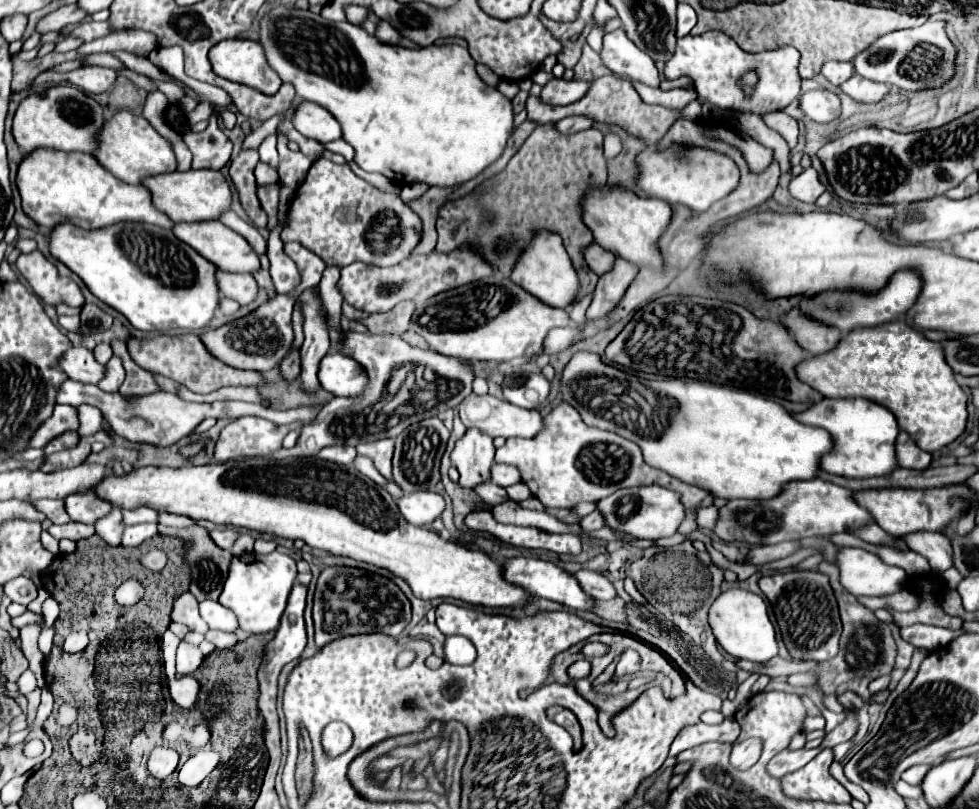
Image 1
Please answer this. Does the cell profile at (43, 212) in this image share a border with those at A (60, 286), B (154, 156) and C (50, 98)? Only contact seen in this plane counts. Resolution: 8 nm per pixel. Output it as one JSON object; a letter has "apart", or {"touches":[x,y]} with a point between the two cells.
{"A":"apart","B":{"touches":[112,173]},"C":{"touches":[59,150]}}

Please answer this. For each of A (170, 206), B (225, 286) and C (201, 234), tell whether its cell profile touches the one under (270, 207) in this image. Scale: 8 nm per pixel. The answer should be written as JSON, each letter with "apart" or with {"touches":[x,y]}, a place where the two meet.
{"A":"apart","B":"apart","C":"apart"}

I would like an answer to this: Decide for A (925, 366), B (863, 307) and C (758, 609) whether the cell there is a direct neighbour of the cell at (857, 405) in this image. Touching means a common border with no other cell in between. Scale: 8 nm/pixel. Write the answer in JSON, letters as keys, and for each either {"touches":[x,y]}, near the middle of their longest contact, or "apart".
{"A":{"touches":[872,401]},"B":"apart","C":"apart"}

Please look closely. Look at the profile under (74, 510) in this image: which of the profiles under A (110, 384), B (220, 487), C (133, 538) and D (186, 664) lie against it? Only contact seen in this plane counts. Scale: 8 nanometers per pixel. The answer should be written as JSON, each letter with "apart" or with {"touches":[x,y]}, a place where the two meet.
{"A":"apart","B":{"touches":[101,499]},"C":"apart","D":"apart"}

